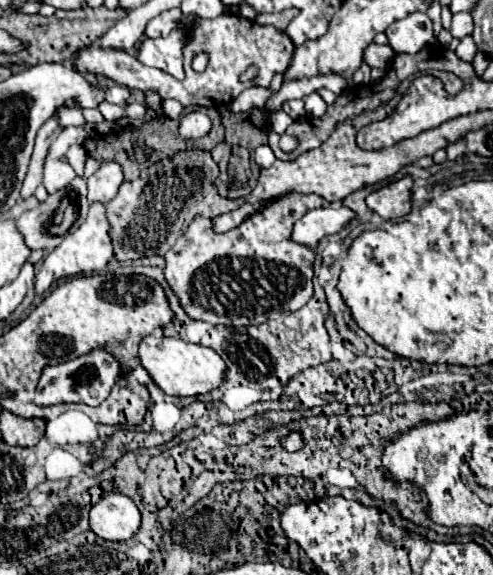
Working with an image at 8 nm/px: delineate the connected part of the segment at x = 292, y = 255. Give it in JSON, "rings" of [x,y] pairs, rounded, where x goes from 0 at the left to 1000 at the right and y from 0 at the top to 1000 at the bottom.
{"rings":[[[584,336],[568,346],[548,350],[531,367],[507,374],[487,395],[462,405],[434,405],[426,381],[398,377],[381,402],[357,419],[357,426],[333,443],[333,482],[361,517],[369,537],[381,551],[418,558],[430,565],[527,565],[535,562],[552,541],[600,541],[633,517],[633,457],[637,437],[613,426],[592,423],[584,412],[592,405],[592,391],[629,363],[665,360],[669,353],[645,339],[613,339]]]}

